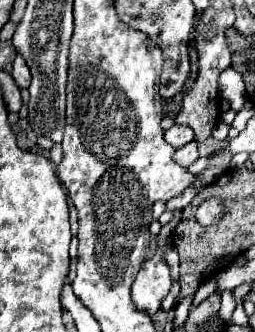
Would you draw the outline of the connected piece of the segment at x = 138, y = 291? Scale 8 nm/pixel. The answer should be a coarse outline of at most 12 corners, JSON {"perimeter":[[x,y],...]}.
{"perimeter":[[161,256],[143,262],[131,286],[137,308],[153,316],[171,288]]}

